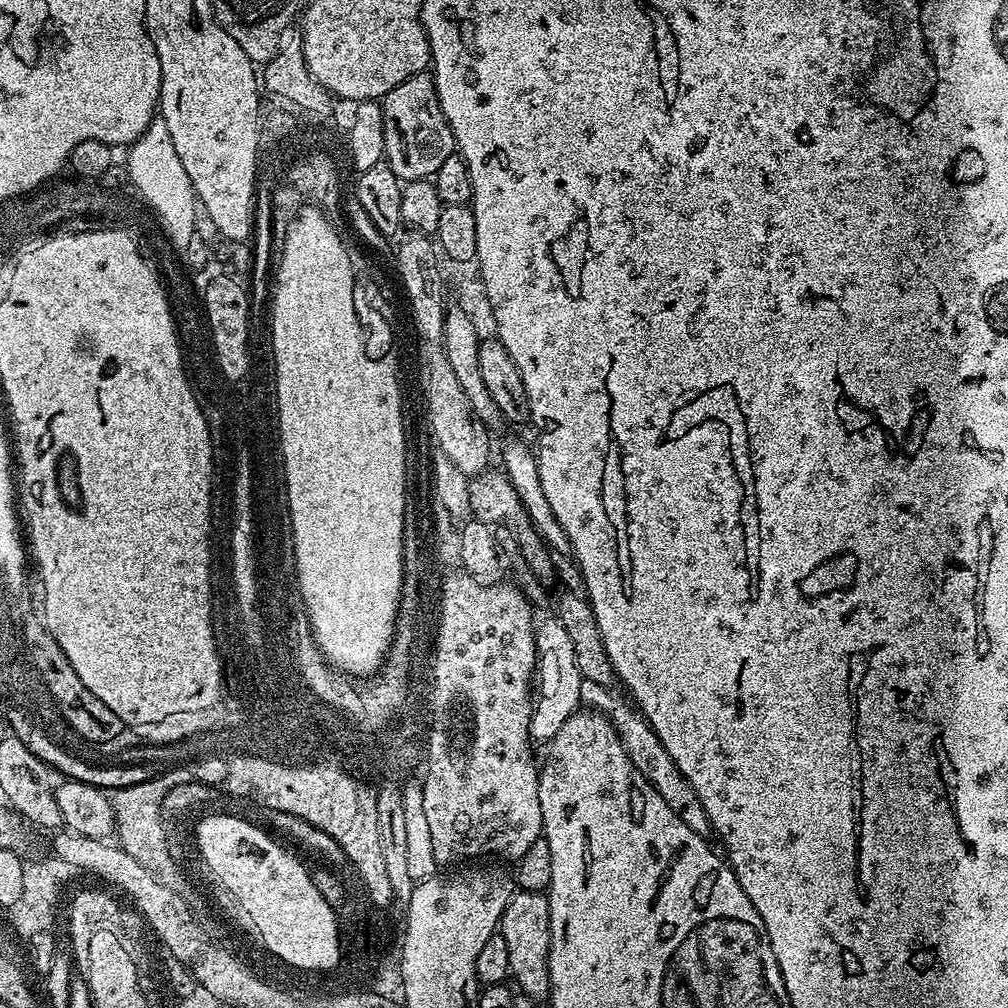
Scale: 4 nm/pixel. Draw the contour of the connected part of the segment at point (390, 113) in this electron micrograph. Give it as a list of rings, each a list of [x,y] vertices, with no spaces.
[[[427,71],[406,78],[382,98],[384,110],[384,160],[401,182],[427,180],[457,151],[456,135],[442,114],[436,81]]]

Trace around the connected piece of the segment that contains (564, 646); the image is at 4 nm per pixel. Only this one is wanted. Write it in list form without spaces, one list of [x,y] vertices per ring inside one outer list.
[[[552,619],[542,625],[539,623],[535,634],[536,678],[539,696],[532,711],[529,737],[533,741],[550,742],[569,717],[579,709],[582,702],[580,694],[584,679],[577,668],[577,660],[574,658],[573,642],[570,641],[570,636],[558,620]]]

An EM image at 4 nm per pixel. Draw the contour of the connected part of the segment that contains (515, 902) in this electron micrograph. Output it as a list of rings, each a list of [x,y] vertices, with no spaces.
[[[517,891],[500,917],[499,931],[506,938],[510,950],[511,979],[523,995],[533,998],[548,995],[548,951],[550,950],[550,910],[548,897],[542,892]]]

